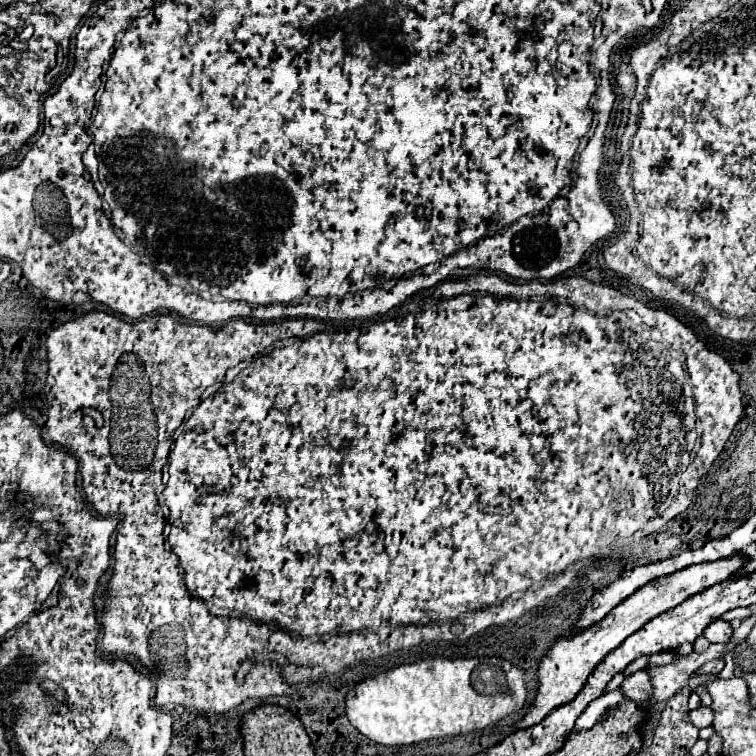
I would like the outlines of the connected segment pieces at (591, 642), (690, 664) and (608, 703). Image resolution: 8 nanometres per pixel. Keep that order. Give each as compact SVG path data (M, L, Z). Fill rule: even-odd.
M720 559L720 563L700 563L700 565L686 567L684 571L666 575L664 579L654 579L652 583L646 583L644 587L640 587L640 591L630 595L616 609L612 609L600 623L596 623L596 627L592 627L592 631L584 631L584 635L576 635L576 639L556 641L538 663L536 697L534 697L528 713L514 727L526 729L526 727L538 725L550 711L554 711L560 705L570 703L578 695L578 691L584 687L588 675L596 669L596 665L610 651L620 647L626 637L630 637L638 629L642 629L650 619L680 605L690 595L704 591L704 587L712 587L720 581L726 581L728 575L732 575L732 571L736 571L740 567L740 563L744 563L744 559Z
M716 643L716 645L710 645L708 651L704 651L704 653L690 653L682 659L676 657L668 665L650 665L650 667L646 667L646 671L650 675L654 699L658 699L658 701L670 699L676 691L680 691L680 687L690 679L690 675L694 671L698 671L706 661L720 657L722 649L724 647L720 643Z
M612 691L612 693L606 693L606 695L600 695L598 699L594 699L586 709L584 713L576 719L574 723L574 729L590 729L594 723L598 723L604 713L614 707L614 703L620 703L624 699L624 695L620 695L620 691Z

